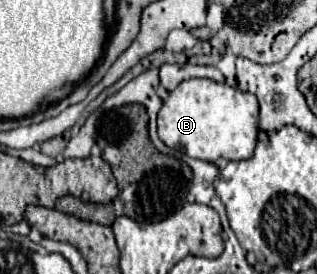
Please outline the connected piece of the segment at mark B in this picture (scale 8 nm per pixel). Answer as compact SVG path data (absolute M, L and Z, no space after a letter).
M190 78L178 84L176 90L170 92L168 100L158 112L158 136L168 148L184 150L190 158L216 162L218 158L226 160L248 160L254 154L258 134L258 100L250 92L242 92L238 88L230 88L226 84L218 84L208 78Z

